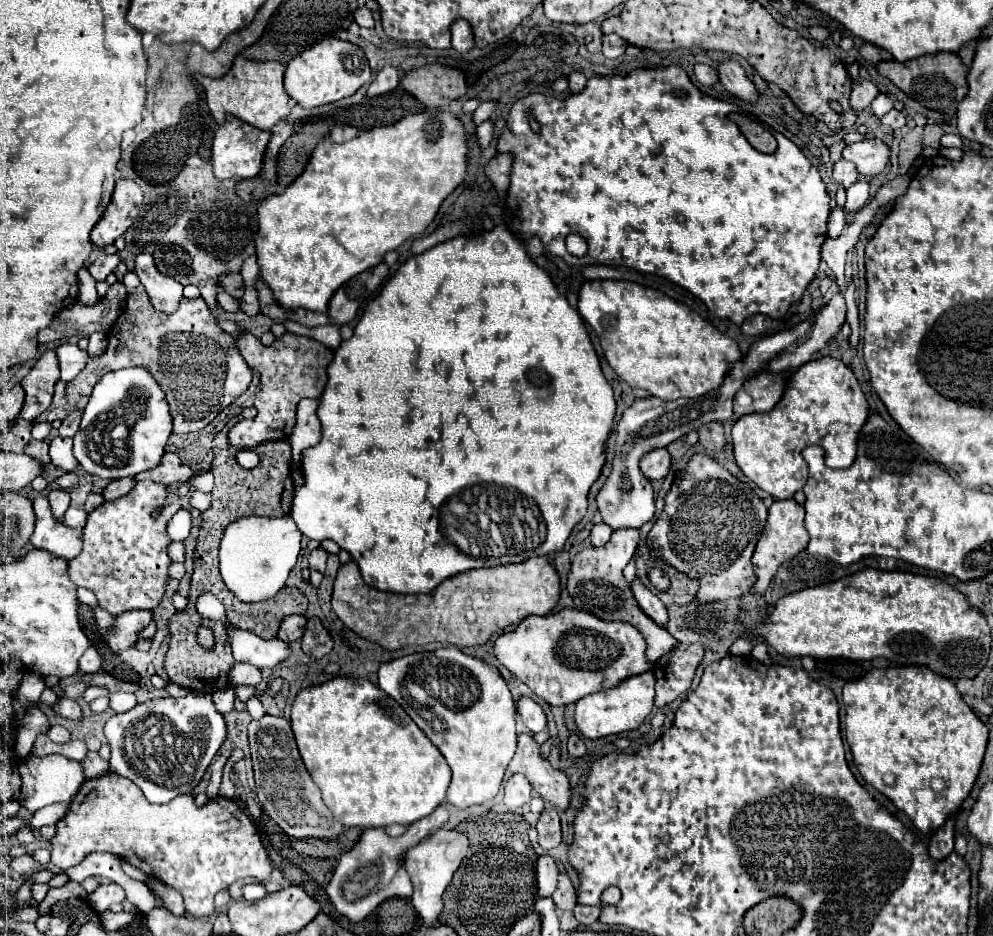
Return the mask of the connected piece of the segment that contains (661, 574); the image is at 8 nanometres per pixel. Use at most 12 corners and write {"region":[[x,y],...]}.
{"region":[[660,567],[648,571],[657,591],[667,591],[670,579]]}

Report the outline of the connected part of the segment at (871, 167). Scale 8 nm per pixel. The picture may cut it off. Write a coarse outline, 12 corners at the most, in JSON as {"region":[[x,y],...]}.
{"region":[[881,139],[845,145],[843,159],[861,175],[877,175],[889,161]]}

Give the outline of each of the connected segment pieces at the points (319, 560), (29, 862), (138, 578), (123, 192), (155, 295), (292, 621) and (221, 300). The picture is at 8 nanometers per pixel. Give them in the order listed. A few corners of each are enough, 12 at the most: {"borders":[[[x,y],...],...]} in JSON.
{"borders":[[[321,547],[309,553],[309,567],[325,571],[327,551]],[[29,853],[11,861],[15,873],[43,869]],[[167,485],[87,517],[69,575],[111,615],[153,611],[171,565]],[[115,183],[111,203],[91,231],[97,247],[111,245],[133,225],[141,187]],[[149,253],[135,257],[135,273],[159,311],[175,311],[183,285],[157,271]],[[307,617],[283,619],[277,637],[287,643],[303,637]],[[221,286],[217,301],[227,312],[240,310],[240,301],[229,295]]]}

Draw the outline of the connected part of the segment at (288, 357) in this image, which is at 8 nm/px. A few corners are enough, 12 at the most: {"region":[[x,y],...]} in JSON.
{"region":[[285,333],[237,347],[259,371],[255,419],[229,431],[253,449],[289,439],[299,399],[321,397],[333,351]]}

